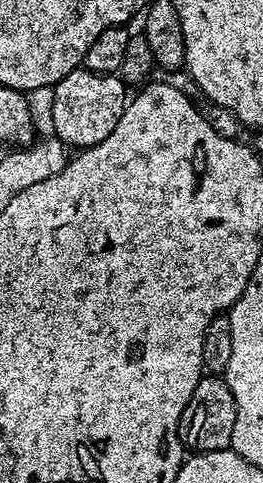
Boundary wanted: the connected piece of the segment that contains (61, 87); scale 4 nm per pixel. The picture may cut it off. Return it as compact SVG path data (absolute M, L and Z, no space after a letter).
M78 67L75 71L71 71L71 75L67 75L55 86L52 86L53 102L49 105L49 117L53 120L52 132L58 141L65 142L66 146L72 147L74 150L90 149L95 143L103 143L103 139L107 139L107 135L111 135L111 131L115 131L115 123L119 123L119 119L123 115L127 104L127 86L120 77L111 73L96 73L84 67Z

